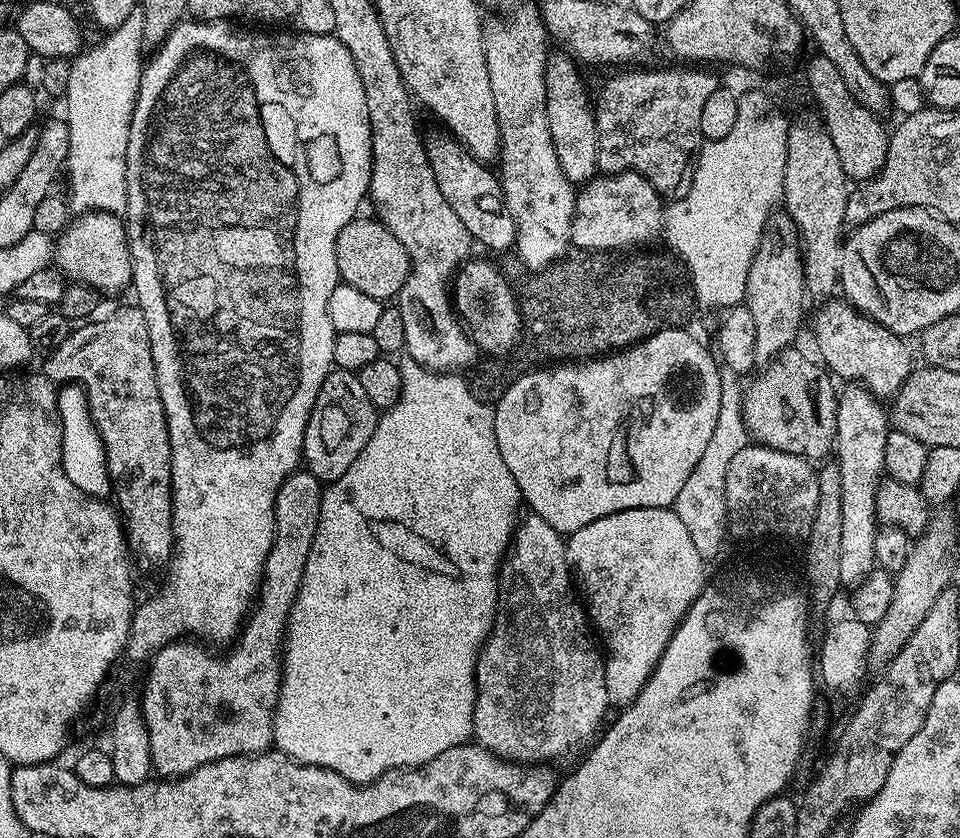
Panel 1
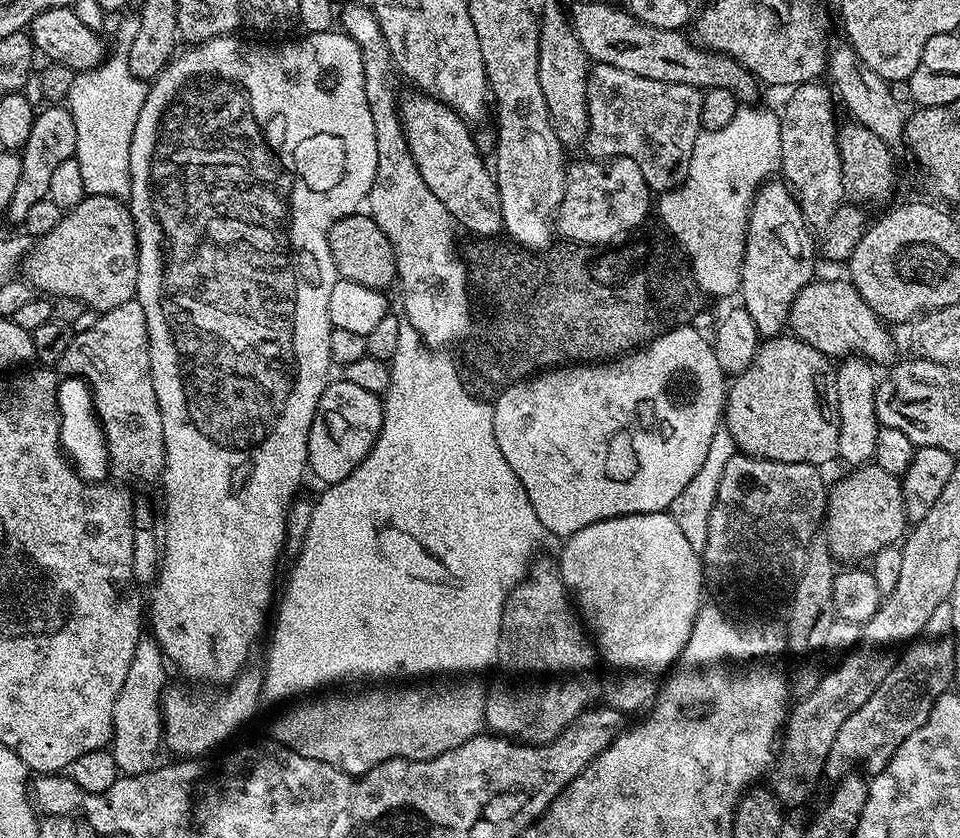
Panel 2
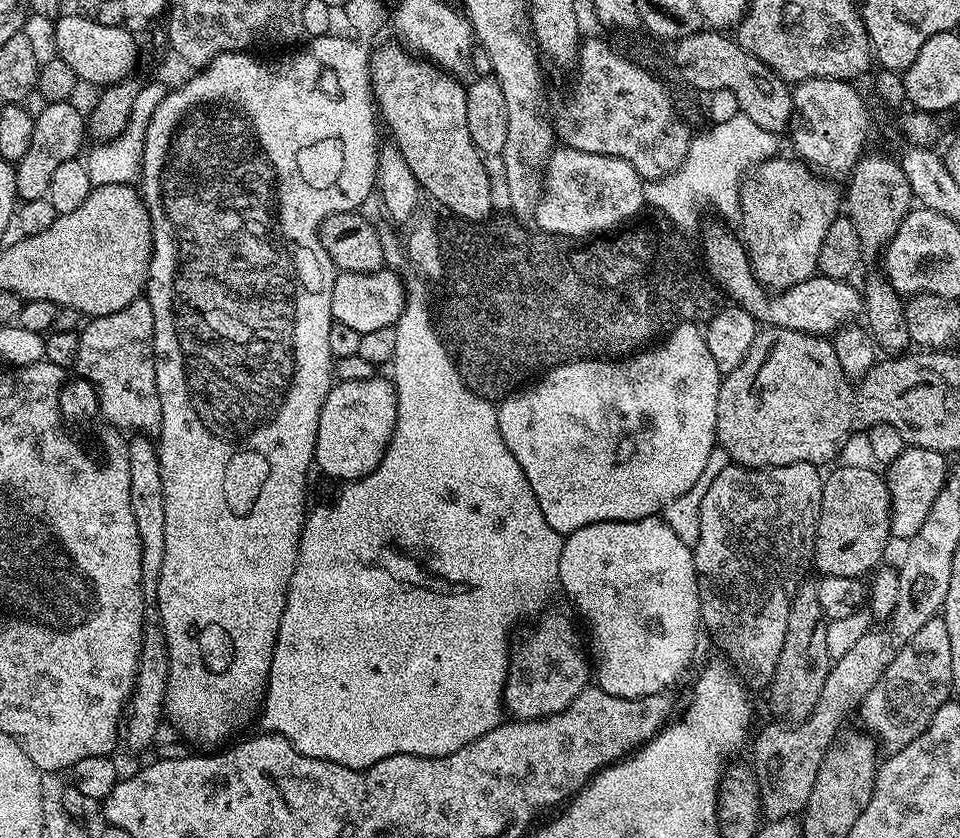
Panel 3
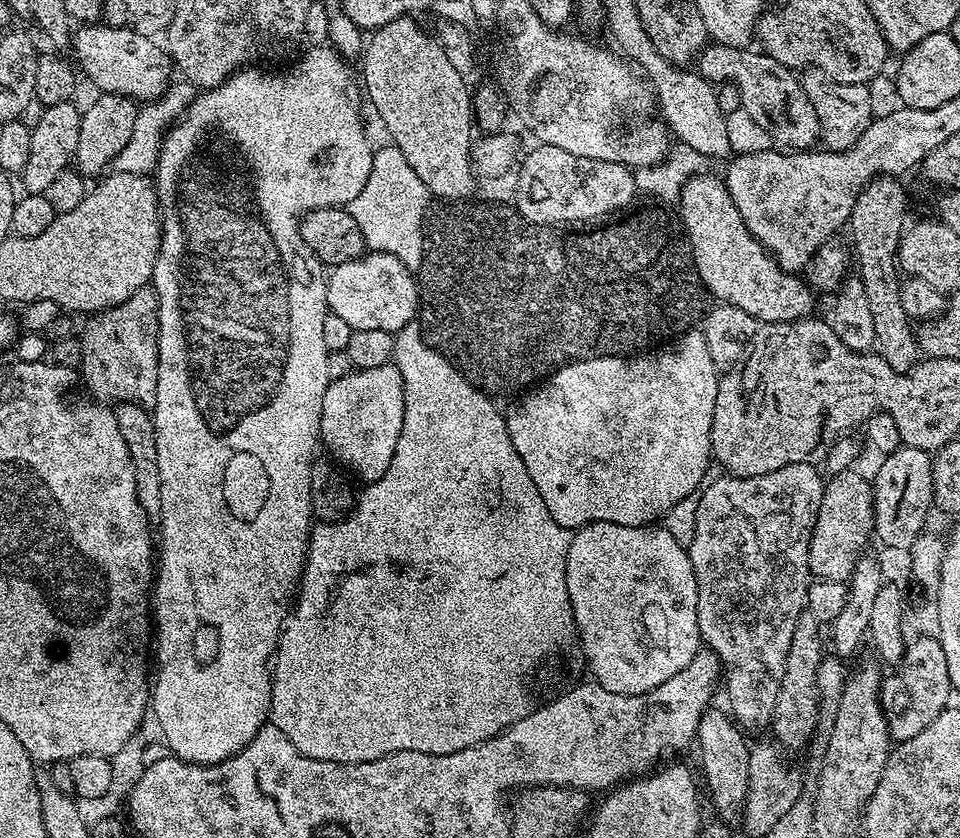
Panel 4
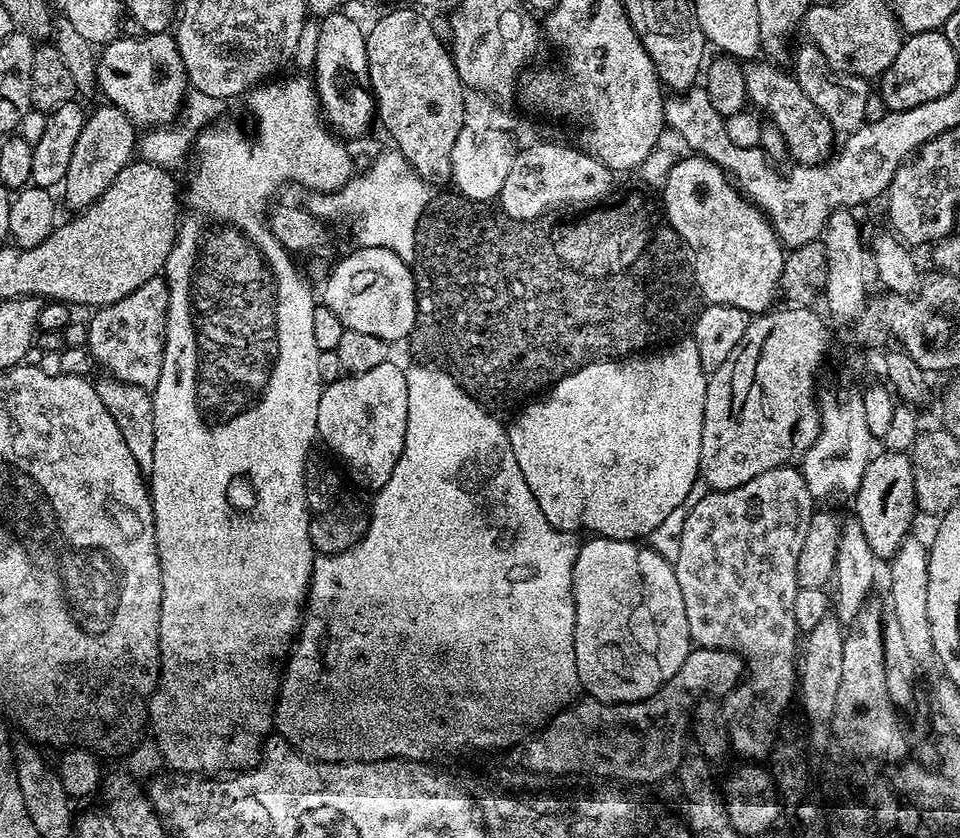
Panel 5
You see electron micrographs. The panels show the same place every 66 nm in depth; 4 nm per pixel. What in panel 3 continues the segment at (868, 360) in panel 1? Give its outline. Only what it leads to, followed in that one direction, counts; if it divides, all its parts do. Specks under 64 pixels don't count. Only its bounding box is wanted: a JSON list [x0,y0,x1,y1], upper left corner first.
[703,232,864,337]

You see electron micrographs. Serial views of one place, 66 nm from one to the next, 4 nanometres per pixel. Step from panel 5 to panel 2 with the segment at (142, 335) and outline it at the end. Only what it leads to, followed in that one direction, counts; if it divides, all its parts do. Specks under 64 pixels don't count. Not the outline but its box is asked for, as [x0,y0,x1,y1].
[58,300,164,480]

